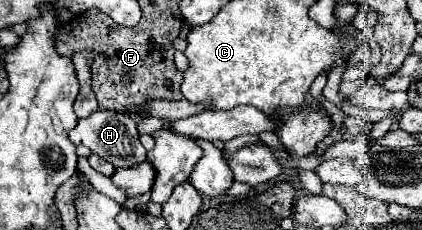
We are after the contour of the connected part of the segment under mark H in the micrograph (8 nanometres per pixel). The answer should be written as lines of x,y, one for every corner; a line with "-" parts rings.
95,111
85,119
79,119
77,125
69,131
69,139
75,145
87,145
95,155
109,161
113,167
133,167
141,161
145,161
145,147
139,141
137,123
131,117
125,117
125,113
117,111

